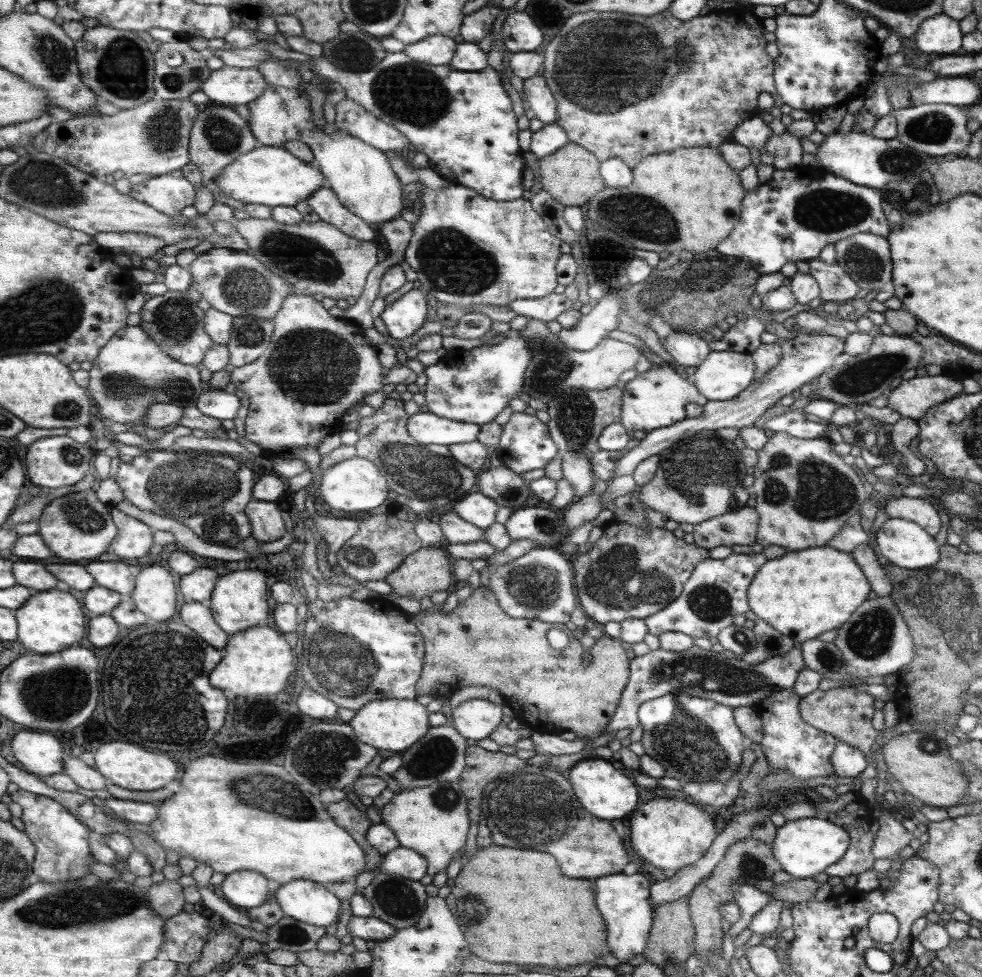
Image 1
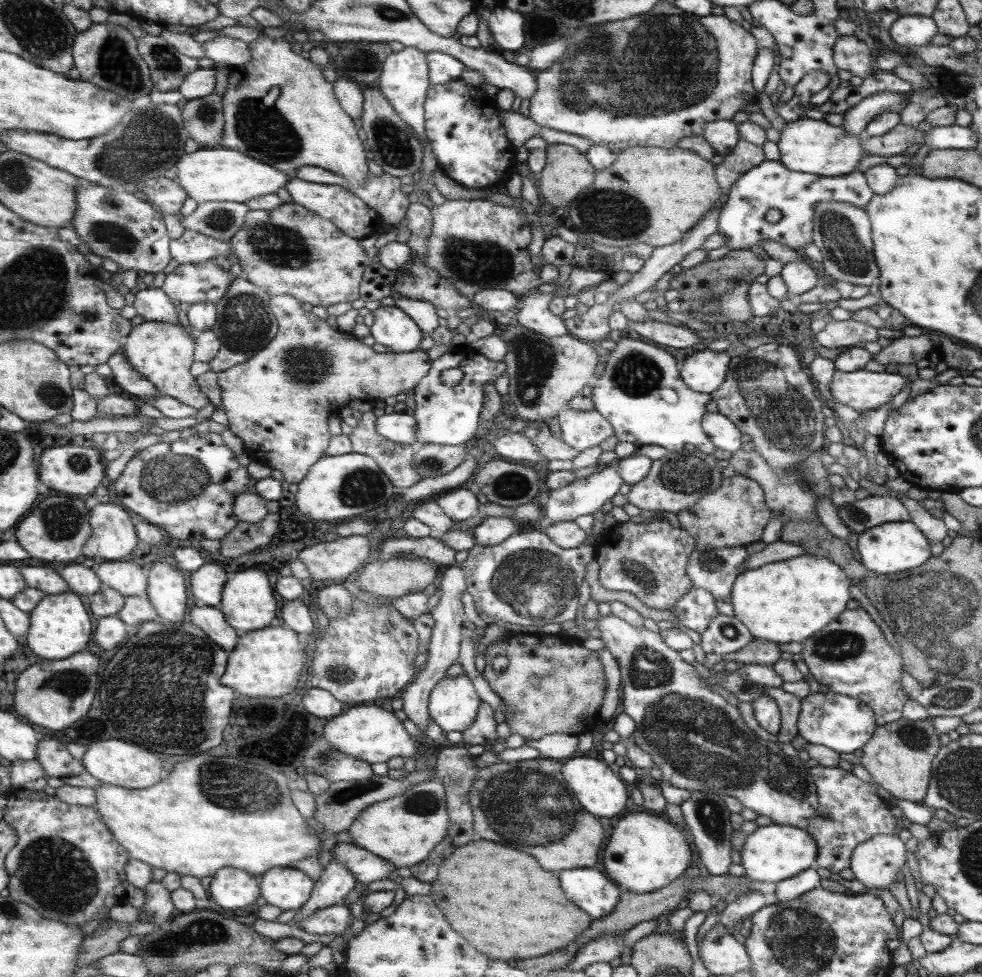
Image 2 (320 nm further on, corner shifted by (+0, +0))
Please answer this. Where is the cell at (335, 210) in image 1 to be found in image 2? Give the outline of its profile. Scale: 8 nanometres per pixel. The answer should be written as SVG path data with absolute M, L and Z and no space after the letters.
M294 176L290 183L287 184L286 189L293 202L311 209L313 212L318 213L319 216L327 217L329 220L334 221L340 229L343 229L344 233L347 233L347 236L352 236L356 239L369 238L373 234L378 234L382 228L381 224L383 224L384 220L381 215L365 201L361 200L359 196L341 186L315 184L300 180Z

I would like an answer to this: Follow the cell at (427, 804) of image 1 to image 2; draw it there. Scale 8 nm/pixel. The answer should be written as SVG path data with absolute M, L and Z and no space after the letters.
M433 778L418 782L393 798L368 806L355 819L348 833L355 845L401 868L413 867L425 860L431 850L446 837L449 827L445 786Z

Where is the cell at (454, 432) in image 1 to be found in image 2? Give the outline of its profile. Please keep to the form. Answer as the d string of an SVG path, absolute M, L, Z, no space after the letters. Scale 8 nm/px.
M395 412L378 416L378 432L399 444L410 444L415 450L423 446L415 438L415 419L405 412Z

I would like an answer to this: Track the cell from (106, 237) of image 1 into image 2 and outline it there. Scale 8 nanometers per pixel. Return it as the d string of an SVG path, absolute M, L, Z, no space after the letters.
M185 230L179 239L170 244L172 256L179 264L199 264L217 256L231 256L231 242L215 240L194 230Z

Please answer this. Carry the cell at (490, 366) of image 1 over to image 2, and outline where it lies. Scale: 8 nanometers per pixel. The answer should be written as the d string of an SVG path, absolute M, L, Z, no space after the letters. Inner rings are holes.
M469 346L450 348L439 358L430 361L430 370L414 389L415 438L421 444L463 445L477 428L485 398L485 386L506 370L502 360L487 360L486 356ZM447 368L459 368L463 378L457 386L439 384L440 372Z

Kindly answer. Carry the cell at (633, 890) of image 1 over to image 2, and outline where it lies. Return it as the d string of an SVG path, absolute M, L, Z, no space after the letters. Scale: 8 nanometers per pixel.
M593 867L559 872L559 876L563 876L563 892L593 919L609 915L621 898L617 884Z

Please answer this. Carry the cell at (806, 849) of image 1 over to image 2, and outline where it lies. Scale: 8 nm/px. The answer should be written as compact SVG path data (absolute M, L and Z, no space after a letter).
M773 823L756 827L745 837L739 851L745 879L774 883L790 879L801 871L807 870L817 860L817 854L817 841L805 828L793 828Z

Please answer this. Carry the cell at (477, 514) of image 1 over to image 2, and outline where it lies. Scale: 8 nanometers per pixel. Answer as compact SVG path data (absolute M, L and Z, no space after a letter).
M461 486L443 493L436 503L451 521L463 521L478 514L480 505L468 486Z

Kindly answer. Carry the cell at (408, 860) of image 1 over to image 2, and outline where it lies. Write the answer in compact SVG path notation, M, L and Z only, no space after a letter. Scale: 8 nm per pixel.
M336 843L332 850L337 864L348 868L358 882L371 884L375 880L383 880L389 872L397 870L380 856L369 852L366 848L351 843Z

